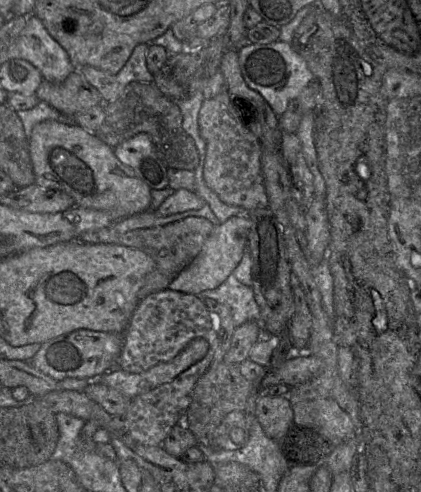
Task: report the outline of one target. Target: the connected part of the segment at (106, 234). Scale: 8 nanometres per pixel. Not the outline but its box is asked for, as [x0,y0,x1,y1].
[78,216,213,301]

